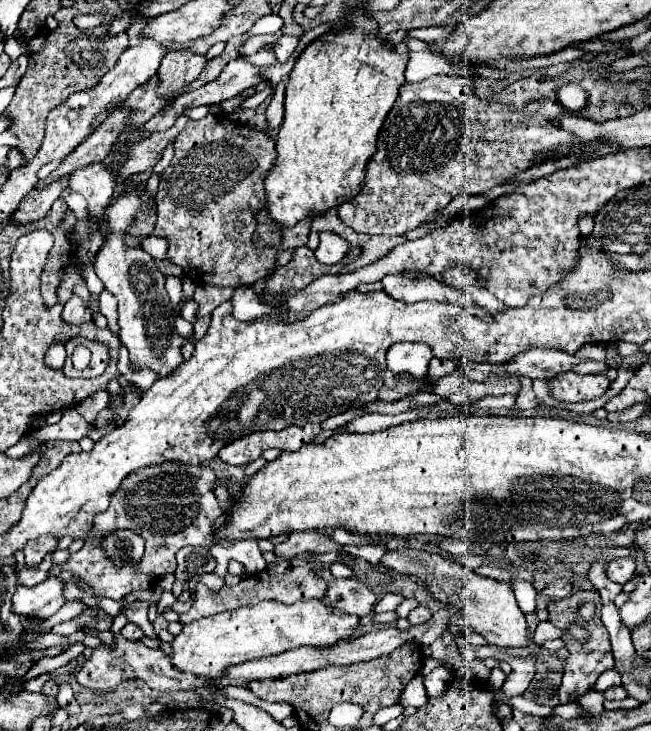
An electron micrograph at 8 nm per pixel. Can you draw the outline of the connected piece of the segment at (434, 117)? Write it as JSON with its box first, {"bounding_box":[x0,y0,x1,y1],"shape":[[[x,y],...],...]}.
{"bounding_box":[338,75,574,235],"shape":[[[432,75],[418,83],[404,83],[380,131],[378,151],[368,163],[366,185],[360,195],[340,205],[338,217],[360,233],[404,235],[406,231],[422,225],[438,209],[444,209],[460,193],[478,195],[506,179],[514,179],[516,173],[522,173],[536,163],[536,153],[556,149],[568,153],[572,139],[574,137],[570,133],[538,115],[524,115],[502,103],[478,99],[472,91],[468,95],[464,77]]]}

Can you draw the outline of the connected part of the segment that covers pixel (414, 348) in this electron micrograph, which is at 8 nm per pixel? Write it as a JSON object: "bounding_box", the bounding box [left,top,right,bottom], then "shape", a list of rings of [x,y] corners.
{"bounding_box":[386,343,432,379],"shape":[[[396,343],[386,353],[386,365],[394,375],[410,373],[418,379],[424,379],[428,375],[430,359],[432,349],[424,343]]]}

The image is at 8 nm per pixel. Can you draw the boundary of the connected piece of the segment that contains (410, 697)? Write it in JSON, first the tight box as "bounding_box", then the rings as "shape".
{"bounding_box":[400,675,428,707],"shape":[[[416,675],[402,691],[400,695],[400,703],[406,707],[406,705],[412,705],[412,707],[422,707],[426,701],[428,701],[428,695],[426,695],[426,689],[424,689],[424,683],[422,683],[424,675]]]}

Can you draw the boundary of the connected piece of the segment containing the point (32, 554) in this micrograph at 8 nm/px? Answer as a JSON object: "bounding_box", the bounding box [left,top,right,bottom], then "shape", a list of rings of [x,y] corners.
{"bounding_box":[24,535,58,567],"shape":[[[42,535],[34,541],[28,541],[28,545],[24,545],[24,555],[26,555],[26,567],[34,567],[40,565],[40,561],[44,559],[44,555],[54,553],[58,547],[58,537],[52,535]]]}

